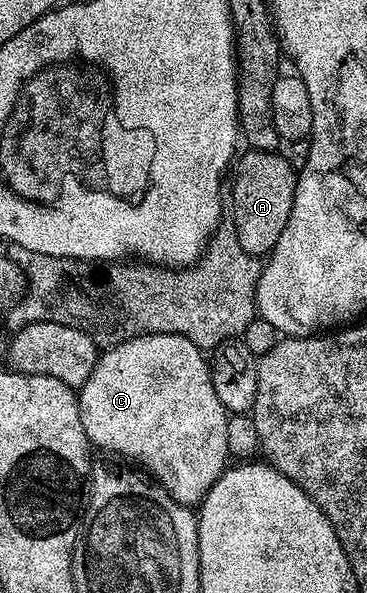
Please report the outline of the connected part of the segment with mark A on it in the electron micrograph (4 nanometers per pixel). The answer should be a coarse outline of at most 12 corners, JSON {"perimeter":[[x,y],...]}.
{"perimeter":[[280,151],[236,157],[231,219],[239,246],[268,257],[295,202]]}

